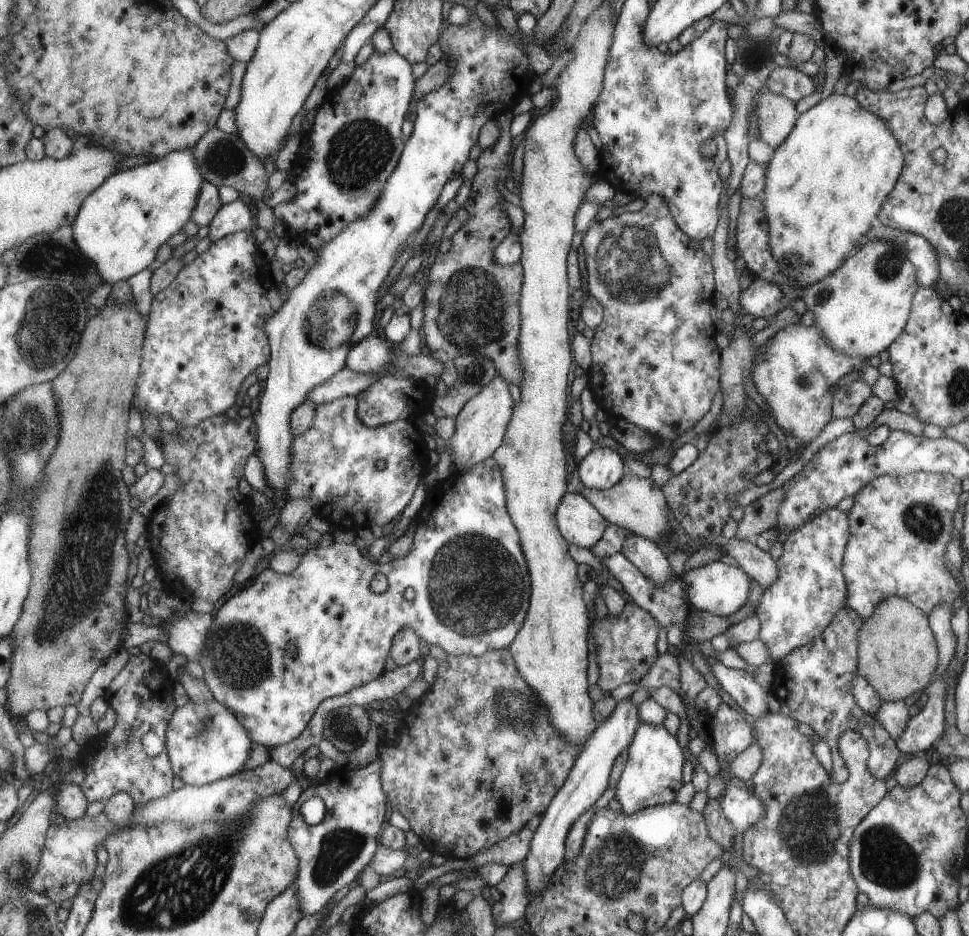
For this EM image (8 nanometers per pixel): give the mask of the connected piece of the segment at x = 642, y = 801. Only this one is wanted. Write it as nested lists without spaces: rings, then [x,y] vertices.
[[[639,724],[627,746],[627,761],[615,786],[615,798],[621,812],[632,814],[643,808],[669,804],[675,792],[683,786],[681,764],[683,754],[677,740],[663,728],[653,724]]]

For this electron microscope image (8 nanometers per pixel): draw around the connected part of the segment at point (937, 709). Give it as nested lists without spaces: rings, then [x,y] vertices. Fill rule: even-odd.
[[[946,669],[924,690],[927,696],[925,706],[915,716],[911,716],[896,742],[900,753],[919,755],[921,751],[932,747],[932,743],[944,733]]]

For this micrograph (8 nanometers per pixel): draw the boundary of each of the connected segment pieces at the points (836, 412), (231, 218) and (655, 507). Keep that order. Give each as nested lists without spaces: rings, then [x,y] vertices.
[[[862,380],[845,384],[832,395],[832,418],[851,419],[860,411],[861,406],[865,400],[869,399],[869,396],[872,396],[871,386]]]
[[[242,197],[221,205],[208,227],[209,240],[215,242],[227,234],[243,230],[252,231],[256,228],[256,224],[253,222],[247,203]]]
[[[624,474],[621,479],[611,488],[599,491],[594,489],[583,489],[581,496],[589,501],[589,504],[596,508],[609,522],[609,525],[616,525],[629,530],[639,538],[651,540],[653,543],[661,540],[663,536],[670,536],[672,528],[667,520],[667,504],[663,500],[660,487],[654,484],[650,478],[637,478],[634,474]]]

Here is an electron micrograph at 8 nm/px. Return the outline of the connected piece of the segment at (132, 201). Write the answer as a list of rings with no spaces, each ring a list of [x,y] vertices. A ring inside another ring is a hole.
[[[173,150],[153,162],[109,176],[81,206],[73,233],[81,252],[97,264],[103,283],[113,286],[151,266],[157,248],[192,215],[204,177],[191,150]]]

